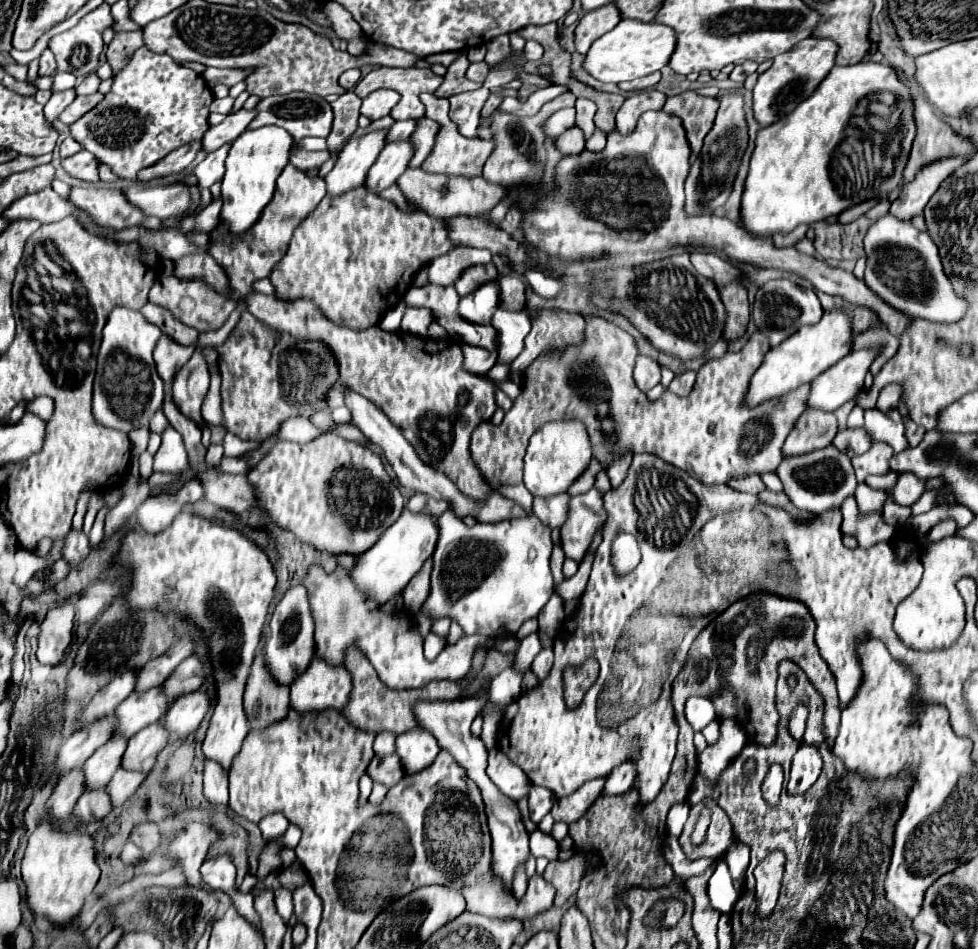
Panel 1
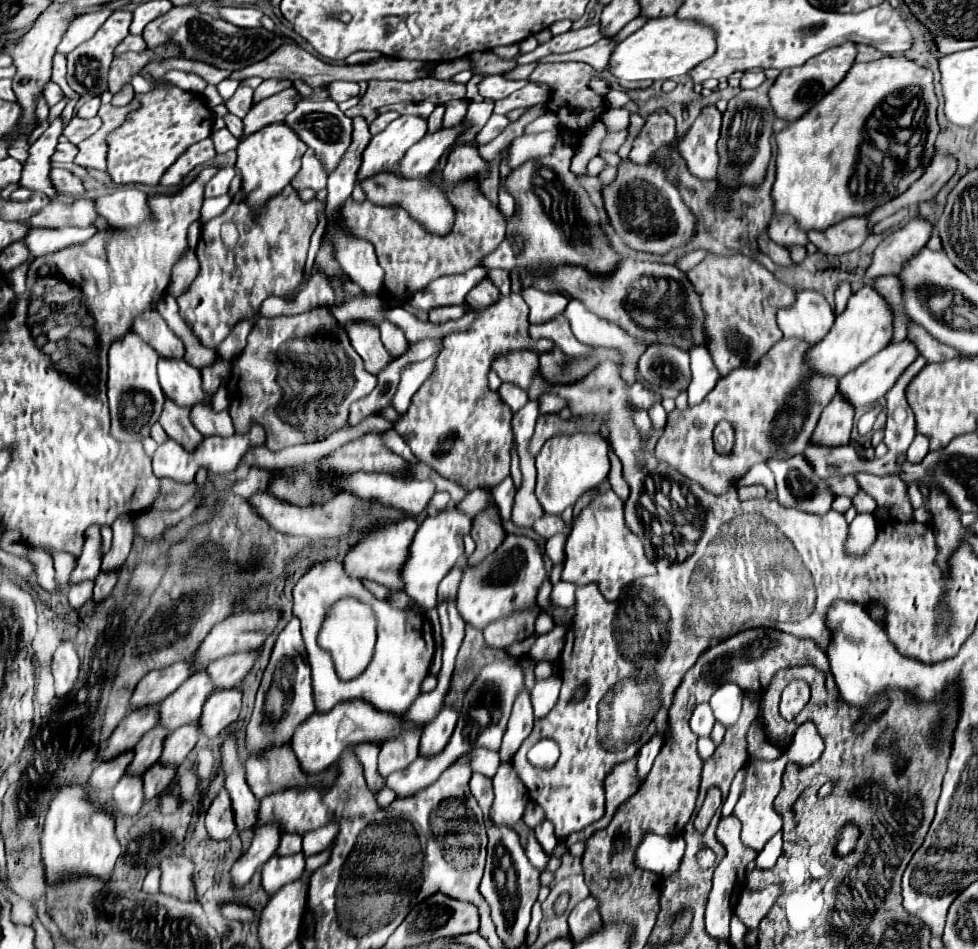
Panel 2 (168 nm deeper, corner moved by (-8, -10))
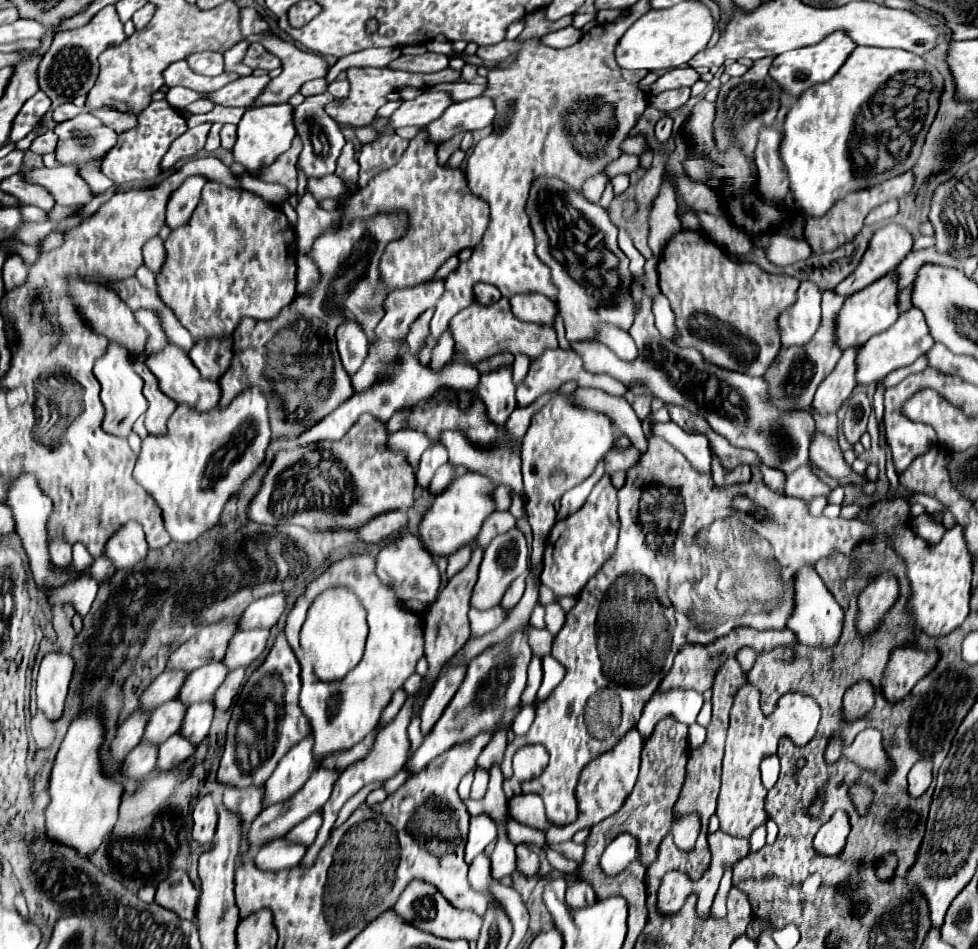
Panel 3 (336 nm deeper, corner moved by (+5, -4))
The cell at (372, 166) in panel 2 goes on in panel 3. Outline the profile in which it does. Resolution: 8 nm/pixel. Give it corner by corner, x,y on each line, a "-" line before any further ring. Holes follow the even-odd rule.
423,91
413,101
403,101
403,105
391,115
393,129
415,125
415,127
427,127
431,121
439,119
445,109
453,105
453,99
447,91

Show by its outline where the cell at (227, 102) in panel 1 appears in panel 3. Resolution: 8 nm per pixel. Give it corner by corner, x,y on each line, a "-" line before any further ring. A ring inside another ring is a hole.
223,125
223,129
221,129
221,147
231,151
233,145
235,145
235,137
237,137
235,125

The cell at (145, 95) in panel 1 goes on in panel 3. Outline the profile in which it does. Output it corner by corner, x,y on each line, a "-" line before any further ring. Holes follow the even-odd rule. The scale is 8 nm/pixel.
153,101
145,111
137,117
137,129
125,131
119,135
117,145
105,155
101,171
117,185
129,183
135,179
153,179
161,173
161,159
171,147
171,143
187,131
187,121
181,117
177,109
173,109
167,101

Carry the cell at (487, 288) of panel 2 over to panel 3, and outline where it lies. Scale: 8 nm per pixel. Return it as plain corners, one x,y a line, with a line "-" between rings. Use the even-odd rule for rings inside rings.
485,283
477,285
477,289
475,289
475,301
477,301
477,303
481,303
481,305
491,305
493,301
499,301
499,299
501,299
501,293
499,293
497,287
485,285

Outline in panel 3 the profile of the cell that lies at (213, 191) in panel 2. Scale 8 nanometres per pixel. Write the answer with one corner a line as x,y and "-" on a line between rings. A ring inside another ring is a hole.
193,175
185,179
185,183
171,193
167,201
167,211
165,211
165,225
171,229
177,229
189,221
193,209
197,207
197,201
201,197
201,189
205,185
205,177

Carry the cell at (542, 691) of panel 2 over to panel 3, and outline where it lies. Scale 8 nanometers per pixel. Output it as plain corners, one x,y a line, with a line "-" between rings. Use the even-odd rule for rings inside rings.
523,705
521,713
517,715
517,719
515,719
513,727
511,727
511,731
513,731
517,737
519,737
519,735
525,735
525,733
529,731
533,719
535,719
535,709
533,709
533,705

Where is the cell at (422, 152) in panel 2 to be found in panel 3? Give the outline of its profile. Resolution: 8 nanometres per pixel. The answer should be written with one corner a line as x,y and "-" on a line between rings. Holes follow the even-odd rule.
475,97
467,101
453,103
433,125
427,127
427,133
433,141
443,143
457,133
463,131
477,131
493,123
495,117
495,103
491,97

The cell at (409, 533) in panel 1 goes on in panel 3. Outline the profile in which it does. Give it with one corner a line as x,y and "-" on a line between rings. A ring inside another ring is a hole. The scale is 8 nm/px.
473,471
453,479
453,483
449,483
449,487
443,493
439,493
433,505
423,513
419,533
427,551
433,555
449,555
453,553
453,549
471,543
477,537
483,521
495,511
493,491
493,481

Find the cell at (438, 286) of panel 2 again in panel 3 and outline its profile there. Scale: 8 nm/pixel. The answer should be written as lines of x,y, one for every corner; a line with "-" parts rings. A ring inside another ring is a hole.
427,281
427,283
421,283
421,285
409,287
409,289
393,289
393,291
389,291
387,301
385,301
385,317
381,319
381,323
375,329
377,343
369,347
363,367
351,377
355,393
361,393
361,391
369,389
369,383
375,381
375,375
385,367
385,361
389,361
389,357
395,357
397,353
403,351
403,341
405,341
405,337
409,333
411,323
421,313
425,313
427,309
433,309
437,305
441,293
443,293
443,281

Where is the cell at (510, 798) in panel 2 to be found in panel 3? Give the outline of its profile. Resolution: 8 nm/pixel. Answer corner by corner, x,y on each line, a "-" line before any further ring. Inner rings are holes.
481,813
481,815
473,817
471,827
469,827
467,845
465,845
465,863
471,865
471,861
479,853
483,853
495,839
497,839
497,827
489,815

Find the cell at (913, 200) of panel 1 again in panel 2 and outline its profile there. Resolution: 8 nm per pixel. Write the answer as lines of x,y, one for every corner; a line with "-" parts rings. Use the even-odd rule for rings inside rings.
920,215
910,219
902,229
890,233
874,251
874,259
864,275
864,283
870,285
872,279
878,275
898,273
900,261
914,255
914,251
920,251
930,239
930,233
932,233
932,223

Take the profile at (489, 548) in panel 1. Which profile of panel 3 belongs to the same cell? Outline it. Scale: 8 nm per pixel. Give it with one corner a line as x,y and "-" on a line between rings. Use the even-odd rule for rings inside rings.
515,527
509,533
503,533
501,537
495,537
491,541
489,549
483,553
479,579
477,579
475,587
473,587
471,607
485,611
485,609
491,609
491,607
499,605
499,601
505,595
505,591
511,585
511,581
517,579
521,573
527,573
527,571
529,571
529,549
527,549
525,535

